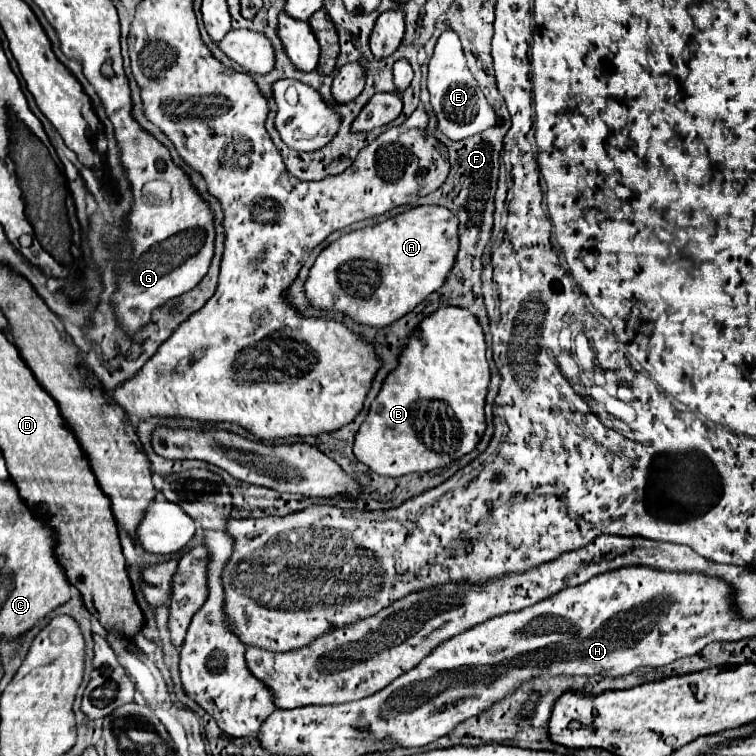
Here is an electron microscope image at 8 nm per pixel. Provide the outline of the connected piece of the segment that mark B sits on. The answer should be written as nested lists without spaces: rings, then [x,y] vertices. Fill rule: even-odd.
[[[442,307],[436,313],[432,313],[430,317],[426,317],[420,323],[420,329],[410,335],[408,345],[404,347],[402,355],[400,355],[400,365],[386,377],[376,401],[372,401],[370,405],[370,415],[364,419],[364,423],[360,425],[358,433],[356,433],[356,443],[354,443],[354,455],[368,465],[374,473],[384,475],[384,477],[402,477],[408,473],[424,473],[424,471],[434,471],[438,467],[446,467],[452,461],[464,457],[466,453],[470,453],[478,441],[482,439],[484,431],[486,431],[486,417],[484,417],[484,403],[486,403],[486,393],[488,393],[488,385],[490,385],[490,369],[488,369],[488,361],[486,361],[486,341],[484,341],[484,333],[482,327],[478,323],[478,319],[462,307]]]

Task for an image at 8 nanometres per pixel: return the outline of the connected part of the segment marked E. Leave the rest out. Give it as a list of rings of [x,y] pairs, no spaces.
[[[452,29],[444,31],[438,37],[438,43],[434,47],[434,55],[428,63],[428,91],[430,91],[432,107],[438,117],[438,129],[454,141],[482,133],[482,131],[494,127],[498,121],[496,111],[490,107],[482,89],[478,87],[476,79],[472,77],[472,73],[466,65],[466,57],[464,57],[460,39]]]

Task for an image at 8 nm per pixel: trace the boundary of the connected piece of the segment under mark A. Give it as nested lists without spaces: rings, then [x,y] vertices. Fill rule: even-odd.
[[[420,205],[398,213],[372,227],[362,227],[342,235],[330,243],[316,259],[306,281],[306,297],[314,307],[340,311],[354,321],[370,327],[386,327],[396,319],[410,313],[430,293],[438,291],[450,269],[454,267],[458,253],[458,217],[442,205]]]

